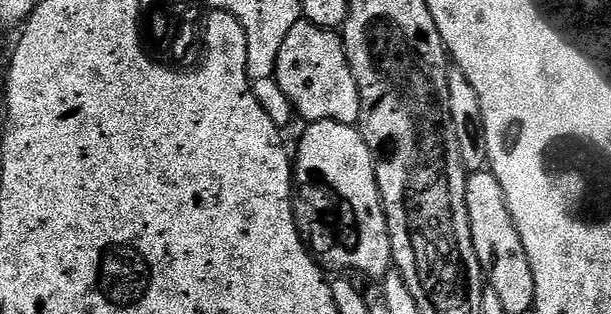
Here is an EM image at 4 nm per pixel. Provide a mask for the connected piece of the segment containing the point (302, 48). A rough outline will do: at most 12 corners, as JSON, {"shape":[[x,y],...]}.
{"shape":[[304,18],[275,79],[305,122],[357,124],[359,86],[336,31]]}

